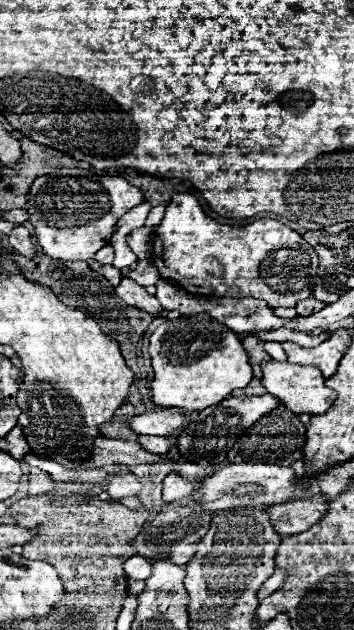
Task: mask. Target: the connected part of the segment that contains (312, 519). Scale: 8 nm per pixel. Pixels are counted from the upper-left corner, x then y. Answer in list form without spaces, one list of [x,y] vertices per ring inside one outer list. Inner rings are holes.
[[[322,494],[310,496],[310,498],[300,498],[300,500],[290,500],[284,504],[274,504],[266,506],[264,512],[268,514],[270,522],[274,524],[274,530],[280,536],[292,536],[308,530],[312,524],[316,524],[322,514],[328,508],[328,500]]]

